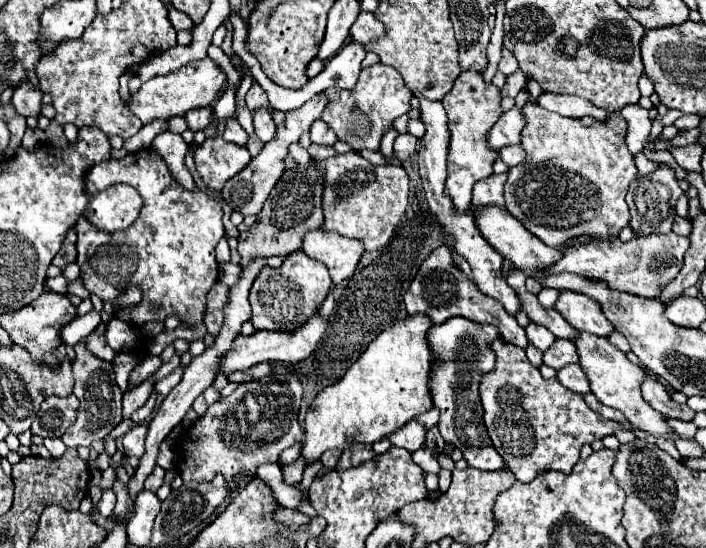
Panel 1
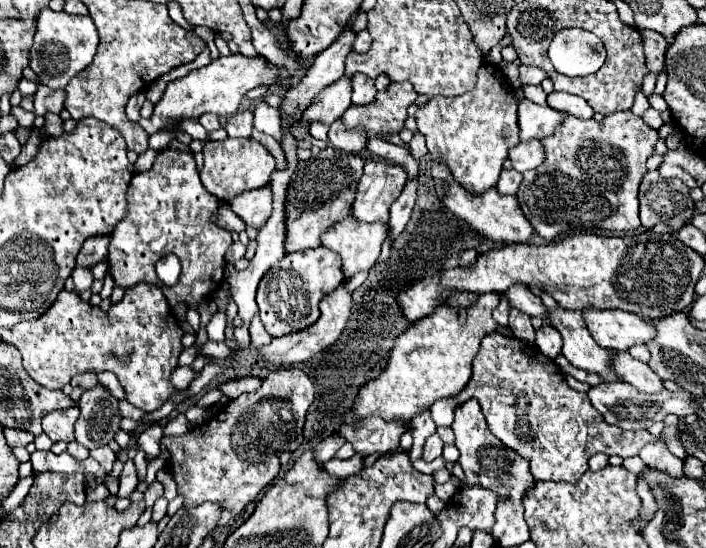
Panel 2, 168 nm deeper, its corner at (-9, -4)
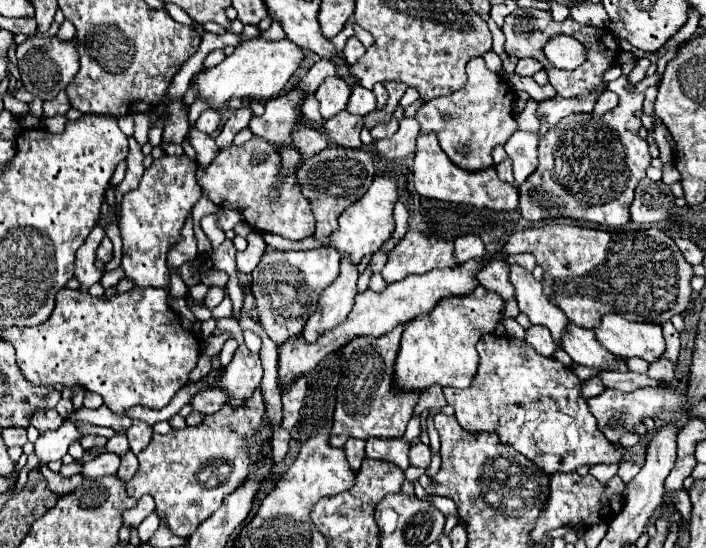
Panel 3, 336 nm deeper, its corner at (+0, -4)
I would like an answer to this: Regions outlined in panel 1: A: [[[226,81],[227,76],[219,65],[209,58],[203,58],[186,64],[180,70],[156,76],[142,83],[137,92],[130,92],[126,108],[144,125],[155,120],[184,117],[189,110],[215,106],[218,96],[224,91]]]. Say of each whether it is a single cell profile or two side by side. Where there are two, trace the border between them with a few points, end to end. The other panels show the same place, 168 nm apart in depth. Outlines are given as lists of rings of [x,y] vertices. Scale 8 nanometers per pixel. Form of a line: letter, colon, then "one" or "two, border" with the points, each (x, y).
A: one

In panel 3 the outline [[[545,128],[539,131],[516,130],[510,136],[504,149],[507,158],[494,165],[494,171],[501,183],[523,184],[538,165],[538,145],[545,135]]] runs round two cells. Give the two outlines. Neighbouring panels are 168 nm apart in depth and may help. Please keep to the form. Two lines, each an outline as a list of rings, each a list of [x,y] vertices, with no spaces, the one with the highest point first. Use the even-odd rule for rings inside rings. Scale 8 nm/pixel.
[[[545,128],[539,131],[516,130],[510,136],[504,149],[512,162],[516,185],[523,184],[538,165],[538,145],[545,135]]]
[[[509,157],[505,158],[500,164],[494,165],[493,169],[497,171],[497,176],[501,183],[516,185],[512,172],[512,162]]]

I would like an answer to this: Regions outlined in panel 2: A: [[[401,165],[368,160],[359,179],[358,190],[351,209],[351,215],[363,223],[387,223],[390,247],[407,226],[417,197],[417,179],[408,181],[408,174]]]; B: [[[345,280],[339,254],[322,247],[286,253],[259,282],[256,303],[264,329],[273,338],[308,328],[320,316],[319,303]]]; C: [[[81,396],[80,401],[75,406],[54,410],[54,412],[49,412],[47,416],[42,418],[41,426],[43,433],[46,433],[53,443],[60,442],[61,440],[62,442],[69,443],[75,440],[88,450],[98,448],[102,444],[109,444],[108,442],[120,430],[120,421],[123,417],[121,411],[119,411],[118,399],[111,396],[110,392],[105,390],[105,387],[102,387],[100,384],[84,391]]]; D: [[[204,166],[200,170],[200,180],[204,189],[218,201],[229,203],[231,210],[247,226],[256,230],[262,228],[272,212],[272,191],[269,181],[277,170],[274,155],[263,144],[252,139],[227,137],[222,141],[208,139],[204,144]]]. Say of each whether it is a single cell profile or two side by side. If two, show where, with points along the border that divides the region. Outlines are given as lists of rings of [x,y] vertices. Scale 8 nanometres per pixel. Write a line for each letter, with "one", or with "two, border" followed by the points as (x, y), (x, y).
A: two, border (407, 180), (396, 199), (388, 208), (388, 223)
B: one
C: two, border (76, 404), (79, 412), (73, 427), (75, 439)
D: two, border (268, 185), (242, 191), (228, 202)

